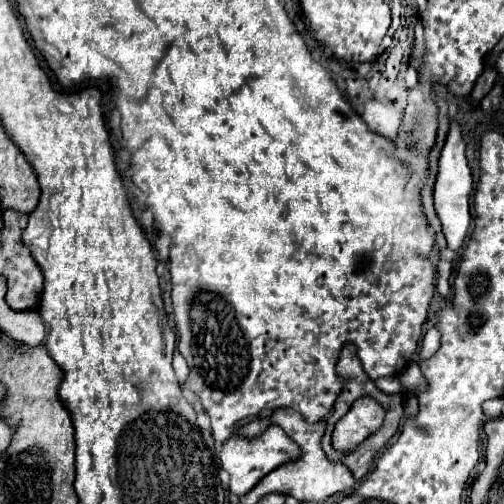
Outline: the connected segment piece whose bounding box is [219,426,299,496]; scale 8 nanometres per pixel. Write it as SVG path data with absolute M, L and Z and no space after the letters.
M269 426L259 438L253 438L253 440L247 440L247 438L241 438L241 436L231 436L225 442L223 452L219 454L221 466L231 476L229 488L237 496L245 496L265 474L269 474L277 466L285 464L287 460L295 460L297 456L299 456L297 444L279 426Z

